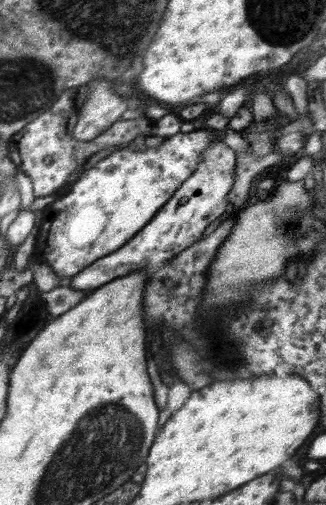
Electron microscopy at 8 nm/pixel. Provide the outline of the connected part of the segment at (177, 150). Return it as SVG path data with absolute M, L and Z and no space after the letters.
M194 130L176 133L157 147L117 150L86 170L68 192L56 195L55 202L42 203L44 216L32 256L50 265L60 278L74 277L86 265L109 255L136 235L152 216L164 207L178 187L196 171L199 155L208 143L222 135L222 130Z

